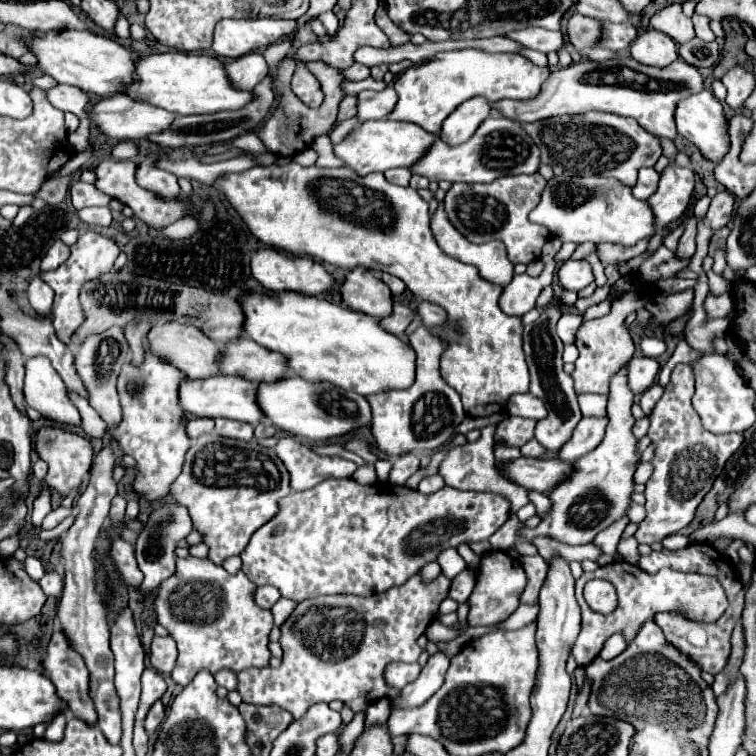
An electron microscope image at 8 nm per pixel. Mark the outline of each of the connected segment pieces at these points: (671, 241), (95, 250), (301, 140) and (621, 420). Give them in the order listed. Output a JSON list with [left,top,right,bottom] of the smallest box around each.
[[664,225,684,253],[42,231,120,343],[258,55,344,157],[518,365,638,545]]

